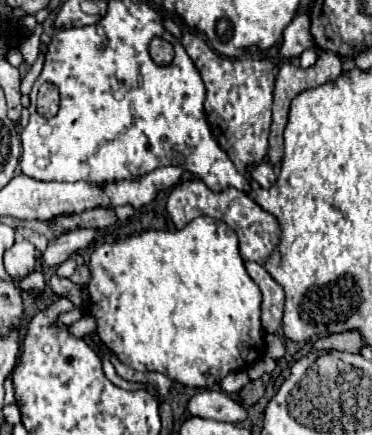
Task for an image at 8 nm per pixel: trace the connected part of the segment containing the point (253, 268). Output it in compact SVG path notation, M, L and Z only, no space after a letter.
M246 262L244 264L250 278L258 284L260 292L262 292L262 328L272 334L278 330L280 322L282 322L282 310L284 310L284 290L280 288L280 284L256 262Z

